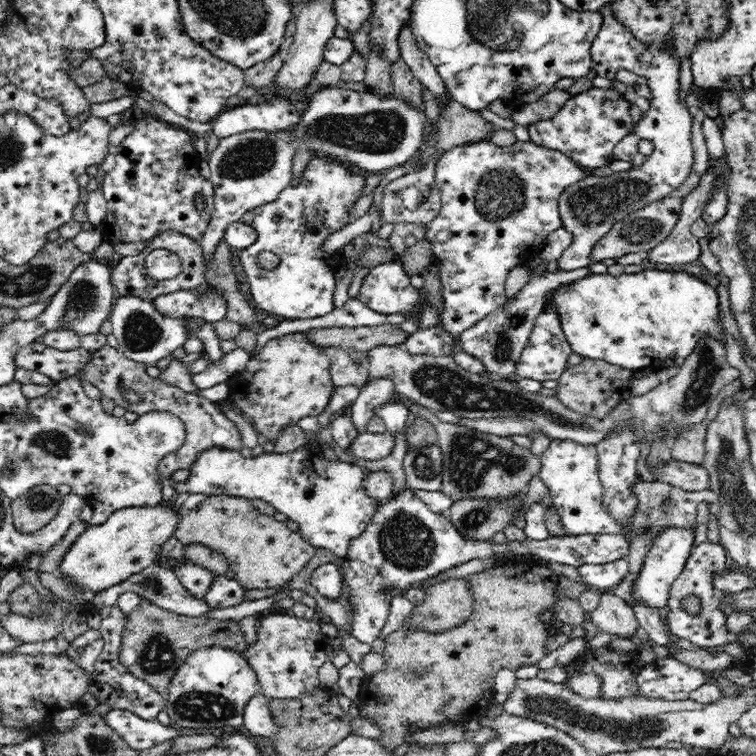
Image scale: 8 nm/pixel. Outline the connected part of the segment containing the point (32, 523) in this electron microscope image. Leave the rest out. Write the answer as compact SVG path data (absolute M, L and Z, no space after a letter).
M35 485L11 501L13 523L22 533L32 533L46 526L61 507L63 496L56 485Z

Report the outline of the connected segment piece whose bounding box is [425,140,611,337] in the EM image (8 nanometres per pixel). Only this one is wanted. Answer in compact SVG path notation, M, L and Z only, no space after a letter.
M488 140L478 141L459 145L446 151L435 165L435 180L441 194L441 209L436 218L433 218L427 225L427 234L425 239L433 245L434 259L433 262L437 266L439 280L442 283L443 312L441 314L441 326L451 335L460 337L464 330L468 330L470 326L474 326L476 322L480 322L485 316L488 316L493 310L502 306L506 301L504 293L504 282L508 272L515 266L527 265L530 260L536 258L536 255L542 252L546 246L546 238L562 227L562 216L559 209L559 200L562 194L573 184L581 183L582 180L589 179L590 176L598 176L599 174L610 174L607 170L586 170L580 168L563 152L537 146L534 142L516 142L512 146L498 147L491 144Z

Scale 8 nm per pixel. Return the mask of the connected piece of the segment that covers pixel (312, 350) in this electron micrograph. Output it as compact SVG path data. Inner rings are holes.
M307 332L292 333L284 335L264 344L262 350L247 361L246 368L242 373L236 374L228 380L230 400L241 412L252 418L252 426L256 426L260 434L264 434L268 441L275 442L283 428L296 425L305 416L318 416L326 409L330 397L335 389L329 372L330 361L325 348L316 346L308 339Z

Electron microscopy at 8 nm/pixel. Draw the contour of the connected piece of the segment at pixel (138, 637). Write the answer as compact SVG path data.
M142 599L141 604L128 615L128 624L122 631L120 663L136 678L147 682L156 692L167 692L178 667L196 650L216 646L242 653L246 640L239 622L206 619L204 616L186 618Z

